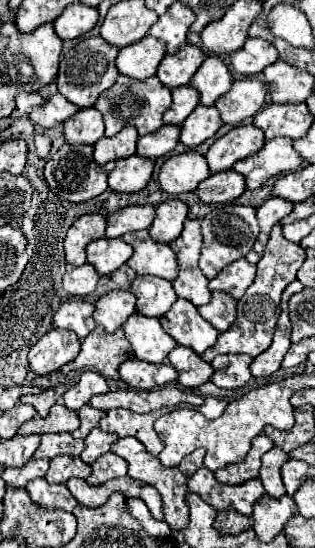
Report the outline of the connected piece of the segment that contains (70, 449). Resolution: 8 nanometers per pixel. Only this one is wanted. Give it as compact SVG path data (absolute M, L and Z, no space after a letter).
M69 432L65 434L45 434L41 436L41 444L35 450L35 458L55 458L61 454L79 456L83 452L83 440L75 440Z

